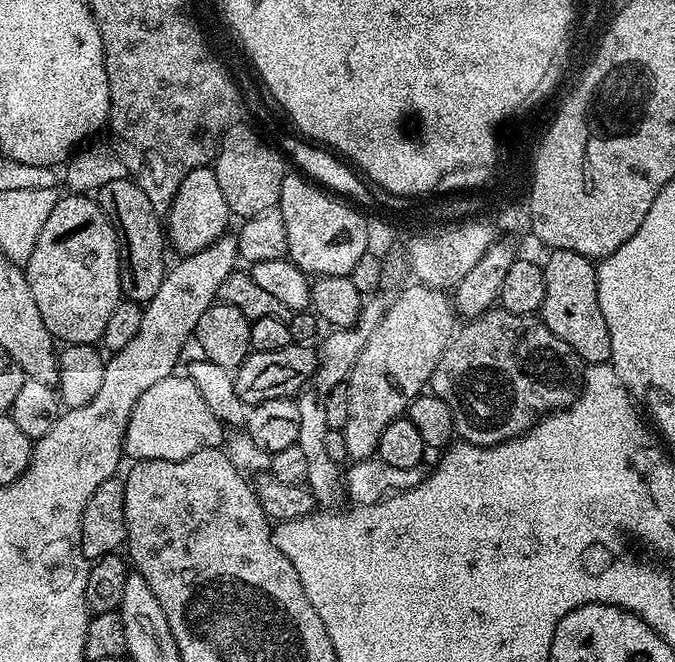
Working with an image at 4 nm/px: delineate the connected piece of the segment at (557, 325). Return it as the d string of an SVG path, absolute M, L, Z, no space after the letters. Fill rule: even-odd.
M552 250L547 255L548 264L543 265L546 298L539 311L544 325L573 348L585 365L609 363L612 359L610 334L598 306L597 265L587 256L574 254L574 250Z

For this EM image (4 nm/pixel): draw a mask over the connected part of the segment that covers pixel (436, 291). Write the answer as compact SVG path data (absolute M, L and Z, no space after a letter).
M412 282L384 309L378 326L369 334L364 349L347 378L350 418L342 430L346 450L353 461L376 456L378 438L390 422L401 419L413 400L429 387L438 358L458 331L458 313L453 297L443 288Z

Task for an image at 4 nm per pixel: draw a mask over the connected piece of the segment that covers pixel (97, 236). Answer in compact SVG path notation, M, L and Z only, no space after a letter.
M91 195L59 197L26 263L24 276L53 338L65 345L103 341L106 322L122 299L120 240L112 221Z

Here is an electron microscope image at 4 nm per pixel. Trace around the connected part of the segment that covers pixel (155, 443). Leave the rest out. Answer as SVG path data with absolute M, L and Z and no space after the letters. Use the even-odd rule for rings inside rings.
M173 374L162 378L162 382L154 382L154 386L134 402L124 435L124 456L132 462L190 458L190 454L198 454L198 450L220 448L224 432L225 425L212 413L210 406L206 406L198 386L194 386L187 375Z

